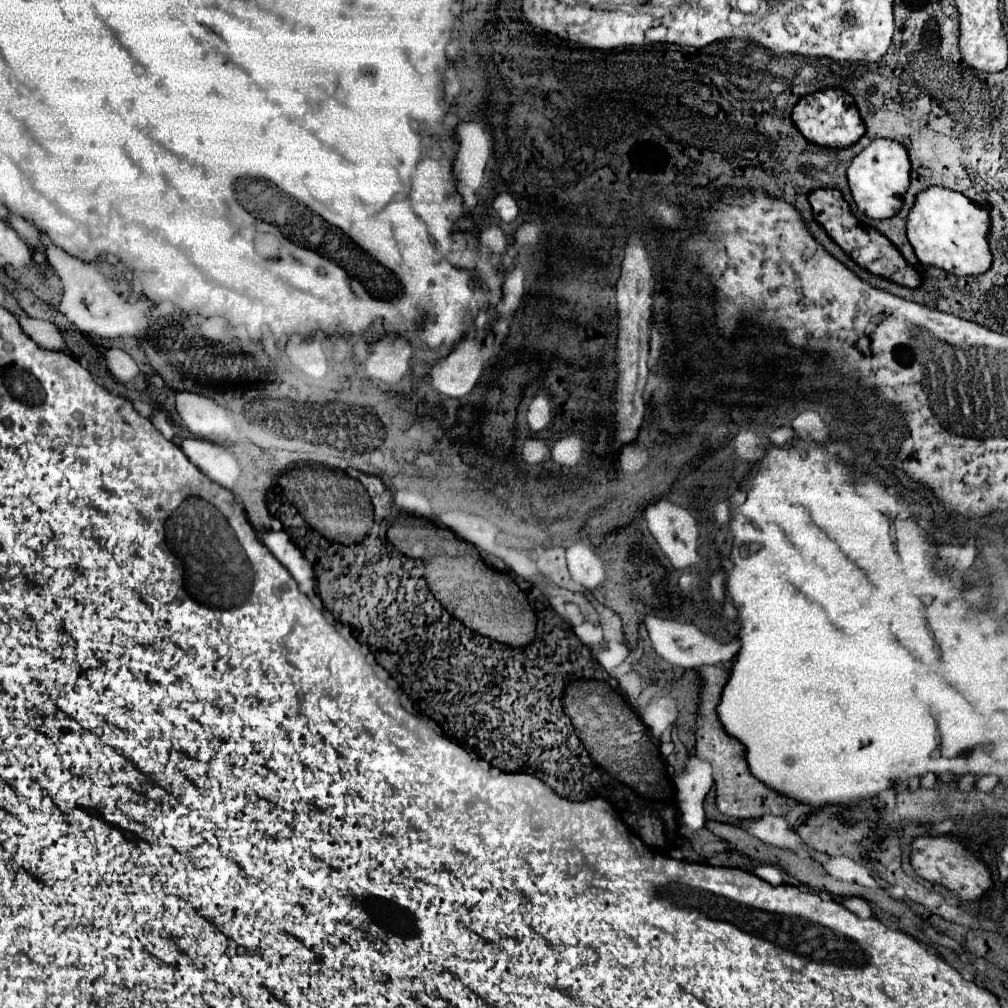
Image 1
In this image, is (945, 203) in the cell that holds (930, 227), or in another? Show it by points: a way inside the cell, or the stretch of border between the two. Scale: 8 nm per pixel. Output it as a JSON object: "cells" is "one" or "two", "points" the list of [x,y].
{"cells":"one","points":[[936,215]]}

